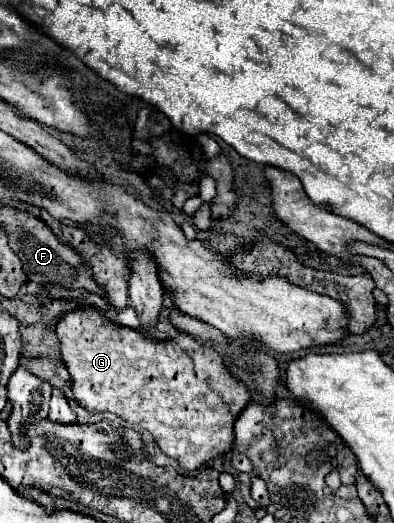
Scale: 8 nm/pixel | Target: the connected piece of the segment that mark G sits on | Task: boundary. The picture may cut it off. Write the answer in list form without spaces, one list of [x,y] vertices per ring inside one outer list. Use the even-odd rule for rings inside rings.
[[[93,307],[63,315],[57,323],[57,335],[61,341],[63,363],[73,381],[75,399],[87,411],[111,411],[143,429],[149,429],[159,449],[177,459],[187,471],[195,471],[233,449],[233,423],[249,403],[251,391],[225,367],[223,357],[215,349],[199,343],[191,335],[179,335],[179,339],[169,341],[151,339],[131,327],[117,325]]]

